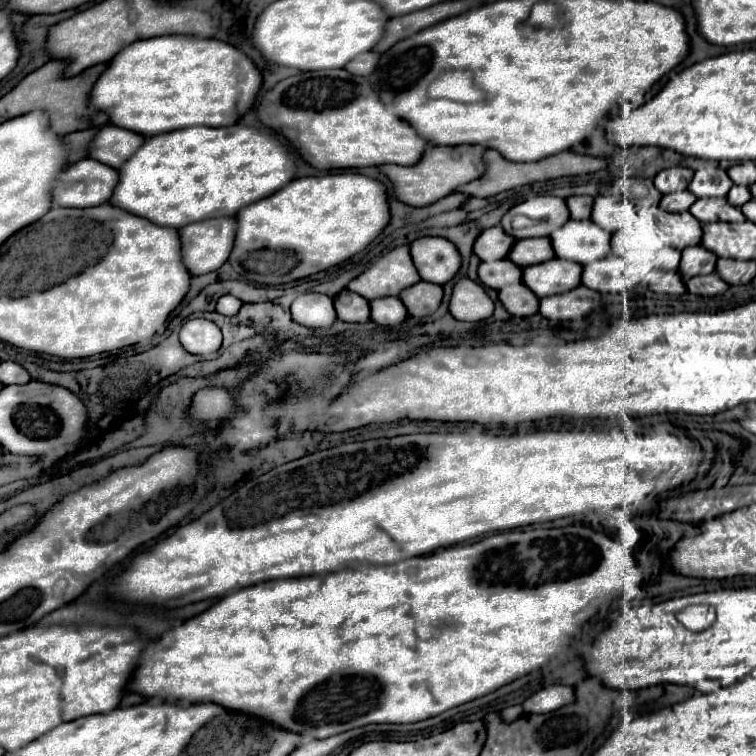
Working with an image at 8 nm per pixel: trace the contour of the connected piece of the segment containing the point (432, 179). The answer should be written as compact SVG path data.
M430 145L424 151L422 159L416 165L402 167L402 165L380 165L380 173L384 173L394 187L394 197L412 207L426 207L446 195L450 195L456 187L478 179L484 173L482 161L484 147L480 145L456 145L456 147L438 147Z

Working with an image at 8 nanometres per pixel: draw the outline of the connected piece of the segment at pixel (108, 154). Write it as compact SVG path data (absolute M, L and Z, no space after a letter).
M106 125L100 127L98 133L94 135L88 155L104 165L118 169L118 165L122 165L122 161L126 161L126 157L130 157L130 153L134 153L134 149L142 145L142 141L144 137L134 131Z

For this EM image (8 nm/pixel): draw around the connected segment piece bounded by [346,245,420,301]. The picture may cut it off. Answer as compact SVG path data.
M400 245L382 255L364 273L354 277L346 289L372 301L374 297L398 295L402 289L406 289L406 285L414 285L418 279L420 277L414 269L408 245Z

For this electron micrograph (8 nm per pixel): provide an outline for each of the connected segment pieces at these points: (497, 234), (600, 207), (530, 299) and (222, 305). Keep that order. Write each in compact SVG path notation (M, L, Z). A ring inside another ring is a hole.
M500 225L484 229L476 243L474 243L474 253L480 257L480 261L492 261L492 259L504 259L508 251L514 245L514 237L506 235Z
M598 195L594 197L594 207L592 207L592 221L596 225L602 225L608 233L618 231L624 227L632 217L636 217L636 209L630 201L616 199L612 195ZM610 223L610 225L608 225Z
M522 283L500 289L498 299L510 315L530 317L530 315L538 313L538 297L534 297L534 293L530 293L530 289L526 289L526 285L522 285Z
M224 295L216 303L216 311L220 315L236 315L240 311L240 307L242 307L242 301L236 299L236 297L232 297L232 295Z

